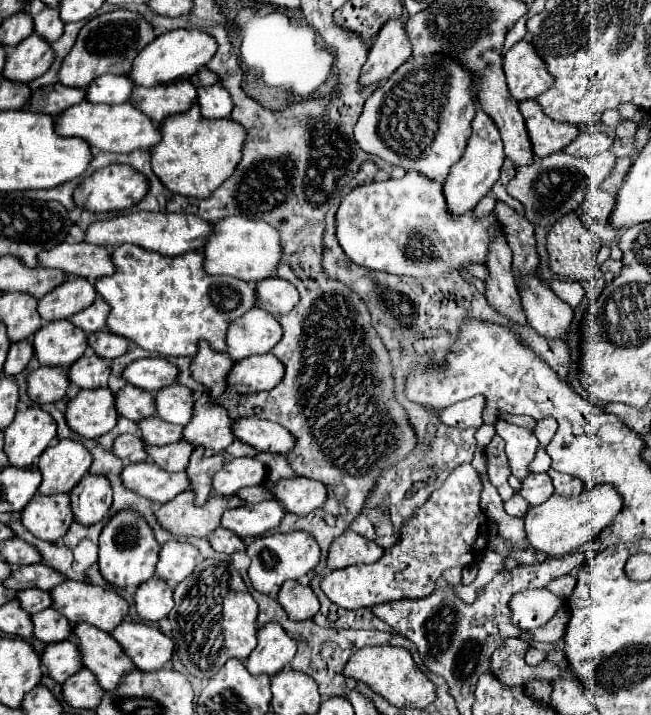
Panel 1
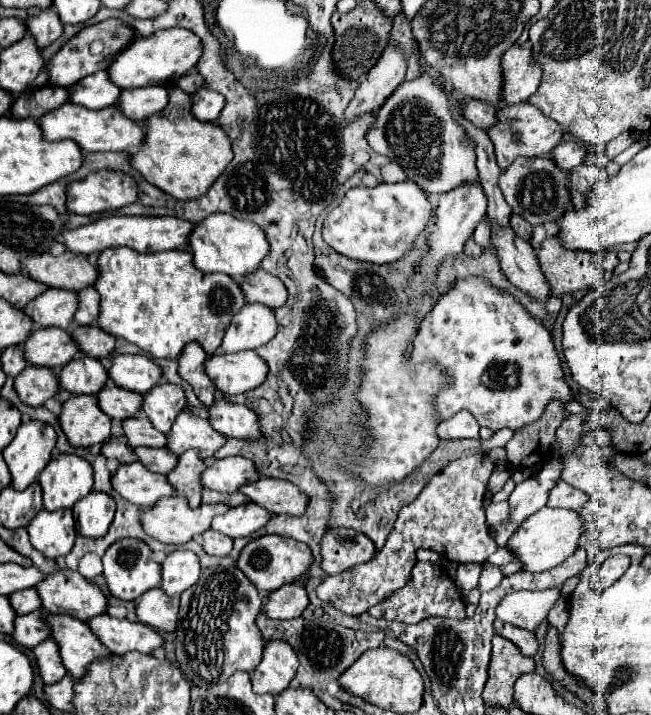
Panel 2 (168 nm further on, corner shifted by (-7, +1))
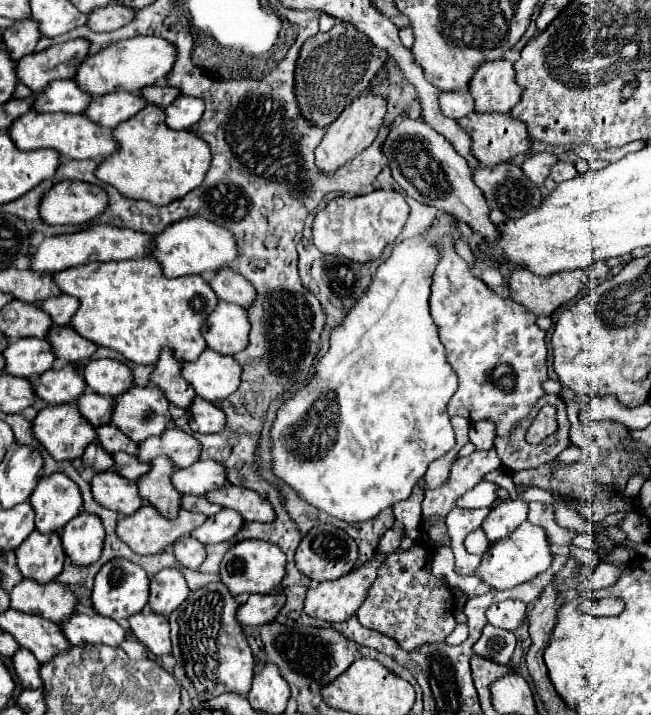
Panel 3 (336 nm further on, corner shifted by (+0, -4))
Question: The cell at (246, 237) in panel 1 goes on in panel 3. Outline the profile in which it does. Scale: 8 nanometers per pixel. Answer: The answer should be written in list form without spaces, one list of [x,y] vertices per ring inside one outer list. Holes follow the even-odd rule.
[[[189,217],[171,223],[169,227],[165,227],[165,231],[153,237],[153,249],[151,249],[151,257],[159,261],[165,277],[183,277],[193,273],[217,271],[229,265],[235,259],[235,255],[237,255],[237,245],[233,233],[201,217]]]

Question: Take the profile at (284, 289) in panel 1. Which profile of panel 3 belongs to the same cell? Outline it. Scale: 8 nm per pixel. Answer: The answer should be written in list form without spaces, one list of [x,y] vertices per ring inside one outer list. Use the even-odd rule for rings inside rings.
[[[223,267],[221,271],[217,271],[215,277],[209,279],[209,287],[215,291],[217,299],[227,303],[237,303],[241,307],[249,307],[257,297],[251,283],[247,283],[245,277],[231,271],[229,267]]]

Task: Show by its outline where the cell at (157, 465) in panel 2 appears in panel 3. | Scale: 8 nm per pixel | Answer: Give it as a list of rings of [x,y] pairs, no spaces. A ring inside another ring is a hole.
[[[113,453],[111,455],[115,465],[113,471],[119,473],[121,477],[129,479],[129,481],[137,481],[141,475],[145,475],[149,471],[149,463],[141,463],[137,457],[127,455],[127,453]]]

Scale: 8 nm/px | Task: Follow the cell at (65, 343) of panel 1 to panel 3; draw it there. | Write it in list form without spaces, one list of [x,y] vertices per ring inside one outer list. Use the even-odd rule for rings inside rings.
[[[35,337],[17,339],[3,351],[3,357],[5,357],[5,373],[25,379],[33,379],[45,373],[47,369],[51,369],[55,359],[49,341]]]

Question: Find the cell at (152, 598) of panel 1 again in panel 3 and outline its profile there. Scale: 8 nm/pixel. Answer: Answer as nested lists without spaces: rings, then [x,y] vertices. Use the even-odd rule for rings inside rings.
[[[143,609],[137,615],[129,617],[131,631],[135,637],[155,655],[171,655],[169,639],[169,621],[165,615],[157,615],[151,609]]]

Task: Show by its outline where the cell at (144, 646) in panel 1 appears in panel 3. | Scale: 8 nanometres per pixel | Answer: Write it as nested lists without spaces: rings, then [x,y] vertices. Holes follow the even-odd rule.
[[[75,613],[69,619],[61,621],[61,631],[65,633],[71,645],[85,645],[85,643],[101,643],[119,647],[125,639],[125,629],[103,615],[81,615]]]

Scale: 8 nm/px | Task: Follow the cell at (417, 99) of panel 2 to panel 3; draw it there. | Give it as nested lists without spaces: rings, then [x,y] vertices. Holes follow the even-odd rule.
[[[401,117],[399,125],[393,131],[389,129],[389,137],[387,137],[385,145],[383,145],[383,155],[389,159],[389,167],[393,171],[393,179],[405,189],[405,193],[409,197],[453,215],[455,219],[467,223],[483,239],[493,239],[497,235],[495,225],[489,221],[489,205],[487,205],[481,189],[473,183],[469,165],[465,163],[465,159],[461,155],[457,155],[453,145],[443,135],[439,135],[433,127],[429,127],[429,123],[425,123],[423,119],[415,121],[415,119]]]

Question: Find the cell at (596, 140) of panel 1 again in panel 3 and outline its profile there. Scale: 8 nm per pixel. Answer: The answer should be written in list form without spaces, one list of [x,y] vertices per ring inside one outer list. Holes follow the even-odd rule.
[[[537,153],[537,155],[531,155],[523,161],[521,165],[521,171],[533,181],[537,183],[539,187],[543,187],[543,181],[547,179],[549,175],[549,169],[551,165],[557,163],[557,157],[551,155],[551,153]]]

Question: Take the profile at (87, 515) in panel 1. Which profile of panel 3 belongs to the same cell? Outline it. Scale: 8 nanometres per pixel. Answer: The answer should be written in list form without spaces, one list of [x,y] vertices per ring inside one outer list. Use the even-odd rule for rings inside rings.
[[[81,513],[77,515],[77,519],[69,521],[63,527],[61,543],[67,559],[73,565],[83,567],[99,559],[103,549],[103,537],[105,537],[105,531],[103,531],[101,519],[91,513]]]

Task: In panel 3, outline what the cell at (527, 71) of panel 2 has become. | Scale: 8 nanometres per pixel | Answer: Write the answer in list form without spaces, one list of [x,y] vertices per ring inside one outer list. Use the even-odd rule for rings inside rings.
[[[499,59],[481,65],[469,81],[469,93],[475,99],[477,113],[509,113],[521,99],[513,63]]]

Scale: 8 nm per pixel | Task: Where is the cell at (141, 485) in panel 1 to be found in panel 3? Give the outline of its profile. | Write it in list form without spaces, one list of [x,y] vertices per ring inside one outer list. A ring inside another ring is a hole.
[[[115,471],[97,473],[91,481],[91,493],[93,499],[97,499],[97,503],[101,503],[105,509],[123,515],[133,515],[143,505],[137,483],[115,475]]]

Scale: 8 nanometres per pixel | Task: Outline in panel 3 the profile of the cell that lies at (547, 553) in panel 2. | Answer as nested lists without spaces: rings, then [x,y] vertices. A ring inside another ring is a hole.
[[[529,521],[521,523],[509,537],[493,543],[483,555],[481,555],[481,563],[475,569],[475,575],[491,585],[491,589],[503,591],[503,589],[511,589],[519,583],[525,583],[529,579],[533,579],[535,575],[543,573],[549,565],[551,565],[551,547],[547,543],[547,535],[541,527],[531,525]]]

